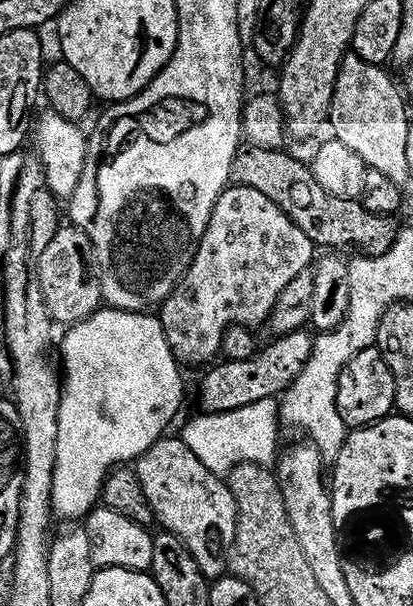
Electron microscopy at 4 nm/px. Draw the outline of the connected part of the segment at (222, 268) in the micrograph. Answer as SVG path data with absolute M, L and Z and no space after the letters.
M239 184L224 191L210 216L206 236L202 236L188 273L179 280L174 293L167 299L166 313L162 318L164 330L168 333L168 343L177 362L185 367L211 363L211 358L221 353L221 342L231 326L255 328L267 323L286 286L309 269L312 242L307 232L292 223L289 211L279 201L272 199L271 202L268 197L265 191Z

